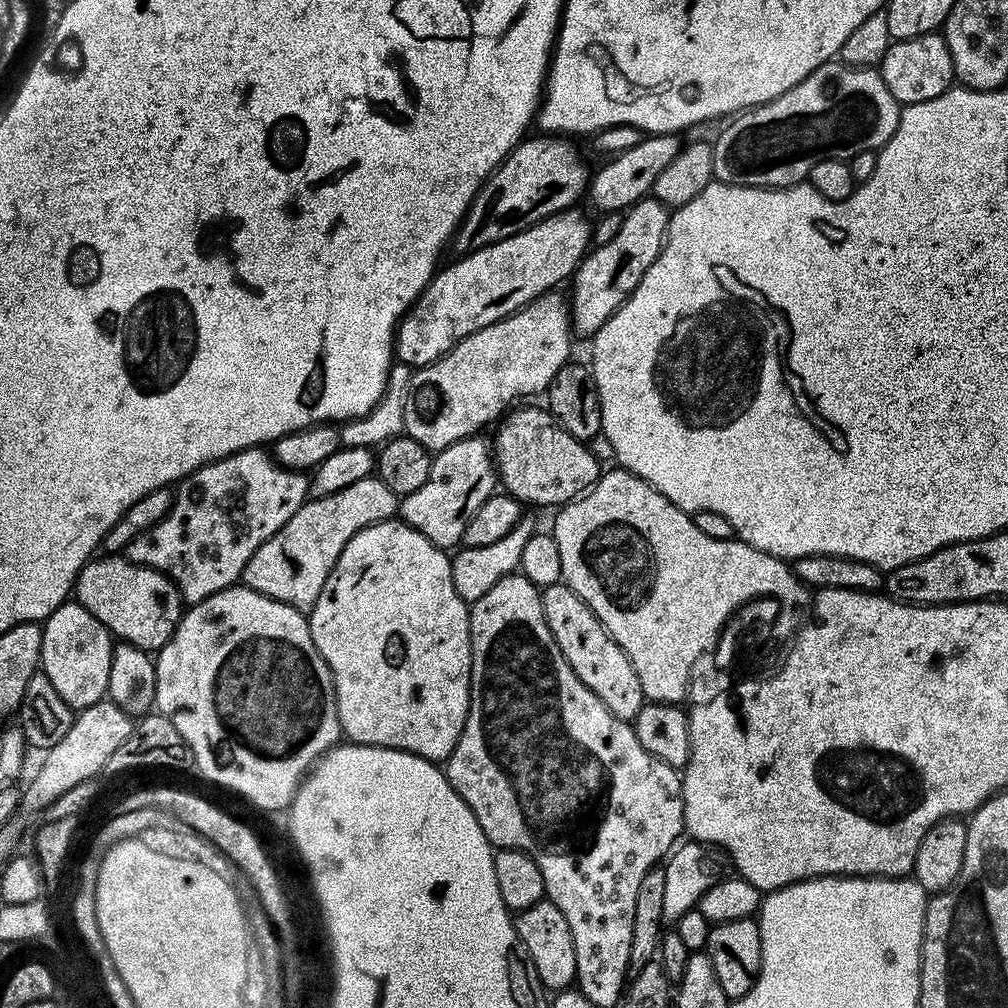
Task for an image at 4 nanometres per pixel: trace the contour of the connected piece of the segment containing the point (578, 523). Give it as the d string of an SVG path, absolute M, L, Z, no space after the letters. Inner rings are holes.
M619 466L608 471L583 496L557 511L560 513L550 534L558 542L558 554L562 557L562 580L590 606L626 658L630 658L634 674L638 674L638 682L642 682L645 701L679 704L684 680L688 680L688 664L692 664L696 652L716 636L716 628L722 628L720 620L724 620L740 600L748 600L748 596L756 596L756 592L780 592L780 596L800 598L806 588L779 556L766 554L739 538L709 538L694 526L689 513L672 504L633 472Z

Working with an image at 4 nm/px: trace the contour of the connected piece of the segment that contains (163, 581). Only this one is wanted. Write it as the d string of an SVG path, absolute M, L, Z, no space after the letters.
M104 554L89 560L76 575L74 600L94 614L117 641L133 644L149 654L159 652L166 642L170 642L186 611L180 591L169 576L141 564L132 564L120 554Z

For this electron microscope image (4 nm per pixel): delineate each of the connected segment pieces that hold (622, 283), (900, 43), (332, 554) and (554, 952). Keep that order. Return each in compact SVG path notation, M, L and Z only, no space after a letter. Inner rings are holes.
M639 200L624 212L624 221L618 234L614 234L610 242L596 244L581 260L570 280L570 315L572 331L577 337L595 337L597 330L624 305L638 282L642 282L646 270L654 266L658 254L664 248L669 219L670 209L661 200Z
M931 32L909 40L893 40L878 66L878 71L886 82L886 90L894 94L901 106L930 102L930 98L938 98L953 87L956 80L950 46L940 32Z
M376 474L346 486L346 490L338 490L338 494L317 500L309 498L286 526L254 550L244 567L243 587L258 590L258 594L266 594L291 608L311 609L318 594L322 594L322 586L326 586L326 578L330 578L330 570L334 570L334 562L338 562L338 554L342 554L346 542L350 542L358 530L379 520L393 519L397 512L398 498L394 490Z
M546 898L534 902L526 910L515 913L516 939L528 953L526 959L534 966L536 977L544 985L549 993L561 992L563 988L570 988L576 984L576 971L578 970L578 958L574 955L574 934L570 934L570 925L554 906Z

